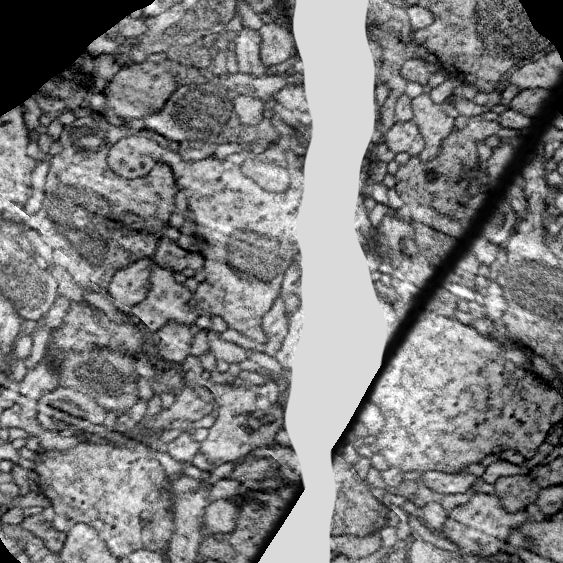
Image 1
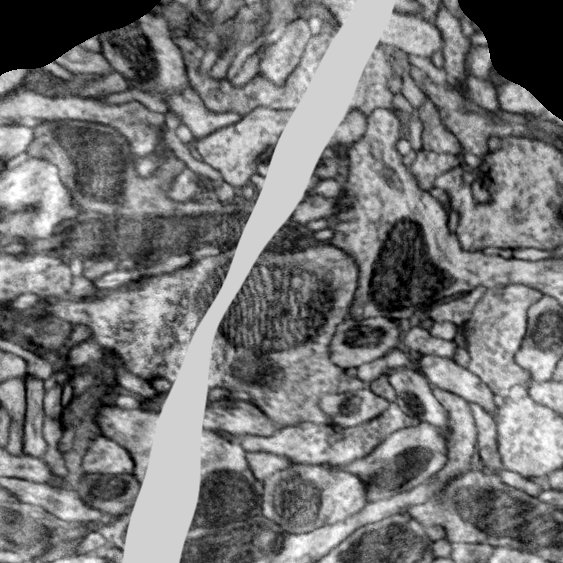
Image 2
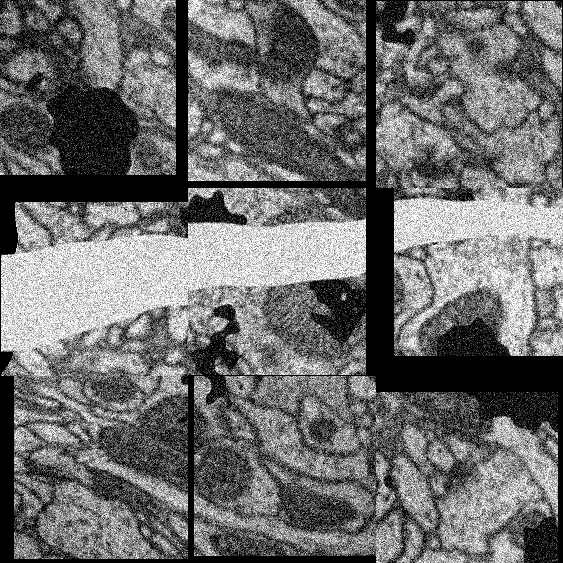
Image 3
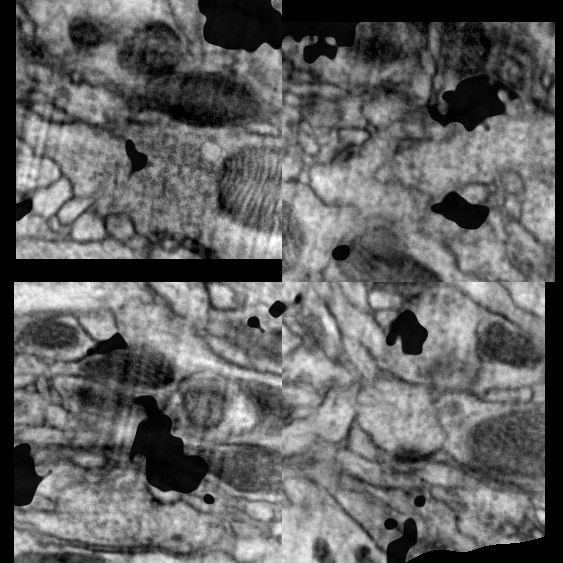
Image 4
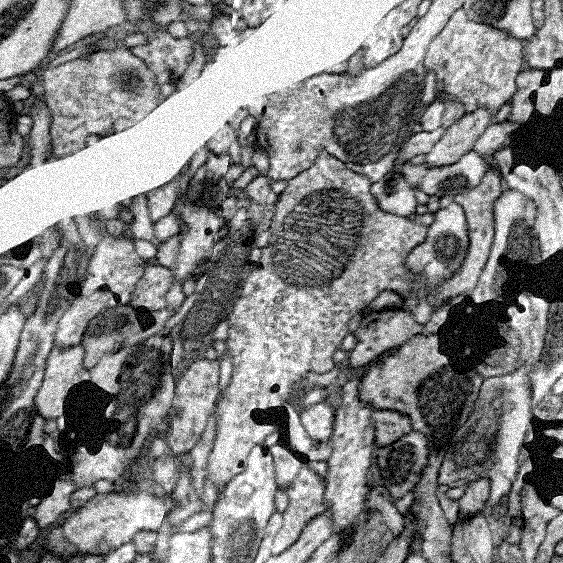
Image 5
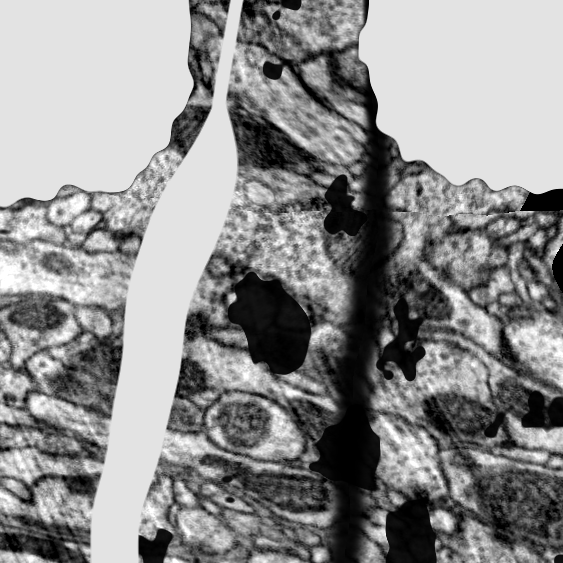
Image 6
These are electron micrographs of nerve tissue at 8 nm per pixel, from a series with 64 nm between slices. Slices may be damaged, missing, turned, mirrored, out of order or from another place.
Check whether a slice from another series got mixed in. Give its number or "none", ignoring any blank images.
1

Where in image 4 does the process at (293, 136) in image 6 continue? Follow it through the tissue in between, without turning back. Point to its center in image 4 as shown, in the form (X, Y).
(274, 74)

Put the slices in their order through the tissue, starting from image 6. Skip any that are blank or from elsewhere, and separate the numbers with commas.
6, 4, 5, 3, 2

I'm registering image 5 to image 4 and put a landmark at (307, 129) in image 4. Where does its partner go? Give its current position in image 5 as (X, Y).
(235, 177)

